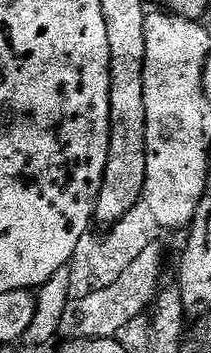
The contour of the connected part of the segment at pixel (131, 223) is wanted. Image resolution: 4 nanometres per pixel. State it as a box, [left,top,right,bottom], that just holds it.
[68,200,163,295]

